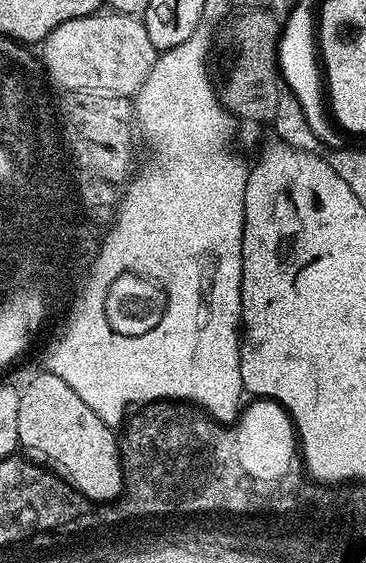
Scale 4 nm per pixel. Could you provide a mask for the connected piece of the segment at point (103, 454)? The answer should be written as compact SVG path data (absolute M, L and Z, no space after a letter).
M40 370L40 373L28 385L23 385L20 401L18 402L18 438L20 439L20 448L31 459L55 472L73 492L81 492L88 500L97 502L111 502L121 499L124 491L124 471L120 465L120 445L117 433L113 429L108 428L106 422L102 422L102 418L98 418L98 414L94 414L94 410L90 410L90 406L86 406L86 402L82 402L82 398L78 398L78 394L74 394L74 390L70 390L70 386L66 386L66 382L62 382L62 378L58 378L53 372Z

